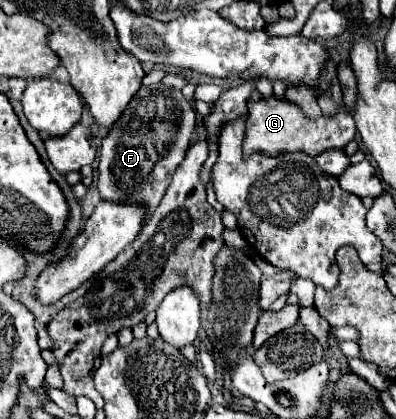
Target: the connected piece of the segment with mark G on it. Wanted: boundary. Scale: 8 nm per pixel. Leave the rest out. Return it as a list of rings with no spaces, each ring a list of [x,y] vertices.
[[[276,98],[248,102],[248,120],[246,120],[246,138],[244,138],[244,158],[262,152],[266,156],[278,156],[286,152],[304,152],[308,156],[316,156],[330,148],[344,148],[350,140],[354,140],[356,128],[352,116],[340,110],[334,118],[318,118],[308,120],[296,104],[288,100],[280,102]]]

